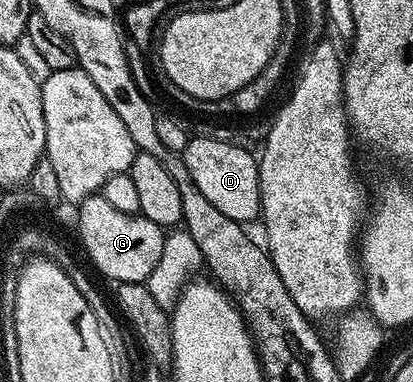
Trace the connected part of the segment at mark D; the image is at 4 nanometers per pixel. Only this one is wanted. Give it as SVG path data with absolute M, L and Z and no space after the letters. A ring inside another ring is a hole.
M193 137L186 145L183 156L195 185L207 197L207 201L211 201L224 216L233 218L239 224L249 225L252 219L256 220L261 214L258 156L241 146L212 137Z

